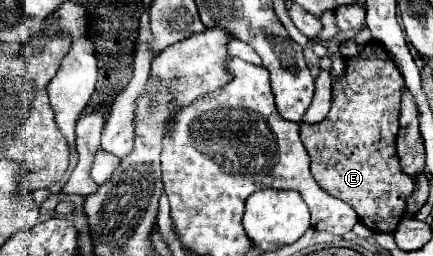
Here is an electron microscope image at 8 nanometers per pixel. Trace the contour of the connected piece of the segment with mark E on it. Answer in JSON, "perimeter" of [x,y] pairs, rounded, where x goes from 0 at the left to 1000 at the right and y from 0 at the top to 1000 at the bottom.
{"perimeter":[[[852,172],[829,219],[801,234],[797,289],[769,320],[769,398],[755,461],[737,484],[695,484],[695,547],[718,609],[718,672],[727,703],[764,766],[801,789],[824,828],[829,859],[861,906],[908,906],[917,891],[935,820],[935,781],[958,734],[958,703],[949,703],[949,688],[926,664],[912,586],[926,352],[933,332],[917,258],[871,172]]]}

